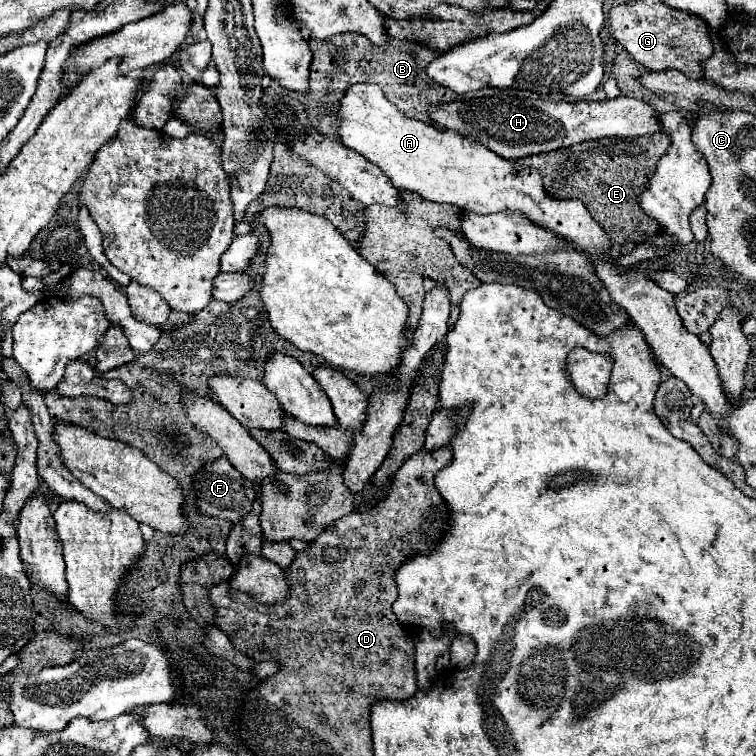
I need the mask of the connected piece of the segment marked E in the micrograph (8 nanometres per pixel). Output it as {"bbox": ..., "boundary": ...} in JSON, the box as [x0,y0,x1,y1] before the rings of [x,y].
{"bbox":[520,136,670,256],"boundary":[[[640,136],[640,138],[604,138],[574,144],[566,150],[556,150],[548,154],[536,154],[520,158],[520,166],[530,166],[540,170],[542,182],[548,194],[554,198],[578,198],[590,210],[592,218],[606,230],[612,242],[612,256],[622,256],[622,246],[626,242],[642,242],[660,232],[660,224],[646,216],[640,208],[638,196],[646,190],[648,178],[654,174],[658,160],[666,154],[670,146],[670,136]]]}

